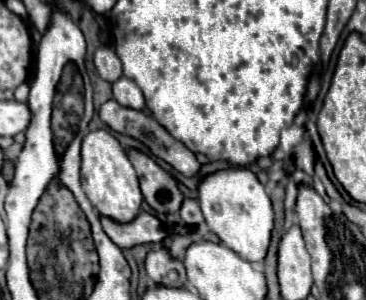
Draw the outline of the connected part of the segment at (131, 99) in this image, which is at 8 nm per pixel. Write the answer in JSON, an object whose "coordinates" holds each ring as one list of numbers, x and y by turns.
{"coordinates":[[121,77,119,81,113,83,113,97,123,107,131,107,131,109,143,109,145,107,141,89,127,77]]}

